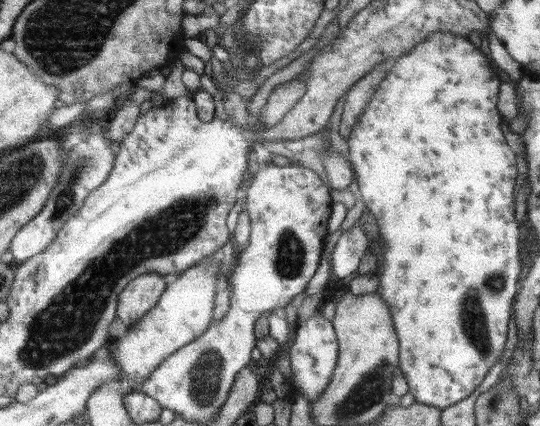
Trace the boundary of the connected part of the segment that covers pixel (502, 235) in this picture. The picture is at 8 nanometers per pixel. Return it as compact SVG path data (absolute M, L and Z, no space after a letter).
M436 31L423 42L415 44L413 49L399 56L389 66L389 72L377 84L365 110L352 125L346 144L360 199L375 218L378 229L383 265L377 274L379 284L375 293L381 296L389 310L389 317L398 341L399 370L415 402L442 409L471 395L477 389L477 385L483 381L485 373L499 360L505 347L509 308L516 293L517 277L521 273L519 254L523 252L519 249L520 223L517 223L513 216L514 203L511 196L517 176L515 154L507 146L499 128L503 118L499 116L496 109L497 92L501 83L497 70L480 49L472 45L468 37Z

